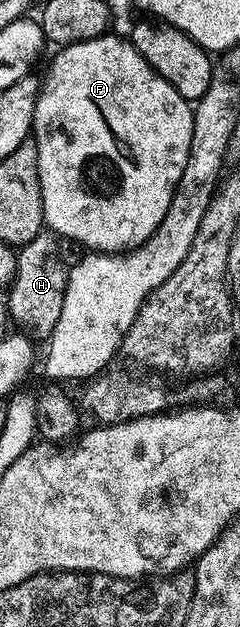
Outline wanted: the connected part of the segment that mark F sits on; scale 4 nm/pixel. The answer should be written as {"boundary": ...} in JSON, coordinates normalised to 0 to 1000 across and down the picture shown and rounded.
{"boundary":[[[433,56],[404,62],[371,62],[354,69],[304,69],[258,73],[246,85],[213,97],[213,107],[171,129],[154,171],[138,177],[129,209],[154,228],[154,273],[171,292],[171,324],[179,325],[179,349],[192,364],[250,380],[283,378],[329,391],[350,391],[350,399],[400,404],[521,404],[533,397],[567,397],[596,391],[638,368],[688,349],[688,337],[704,337],[704,324],[721,317],[729,295],[771,273],[771,260],[788,254],[796,223],[804,222],[804,179],[800,163],[775,161],[638,107],[621,107],[613,96],[567,81],[542,64]]]}

